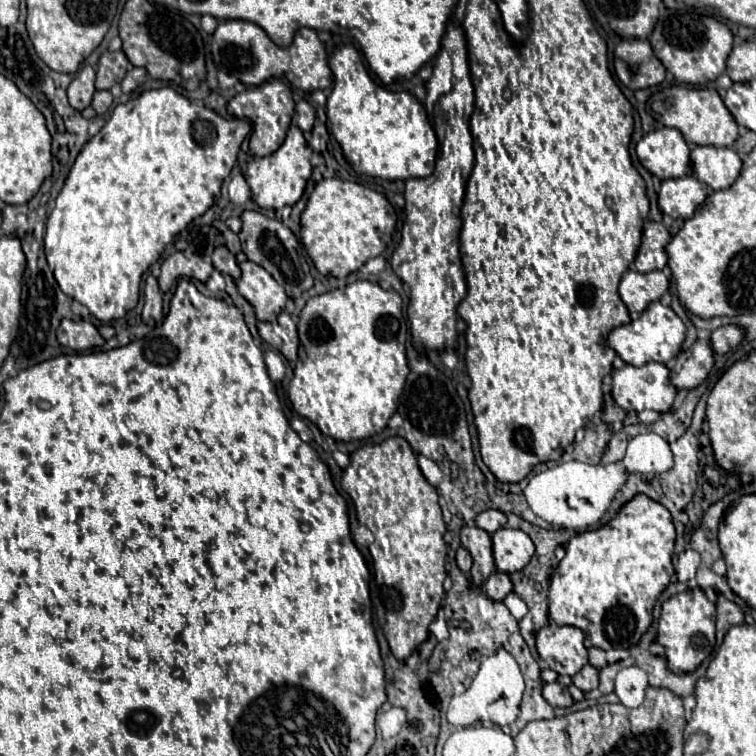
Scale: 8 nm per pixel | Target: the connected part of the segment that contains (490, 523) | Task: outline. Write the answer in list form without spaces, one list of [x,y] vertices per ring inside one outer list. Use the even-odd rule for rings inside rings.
[[[489,509],[489,511],[479,513],[477,519],[475,519],[475,525],[477,525],[479,529],[487,531],[487,533],[493,533],[493,531],[505,527],[505,523],[507,523],[507,517],[505,517],[503,513],[495,511],[495,509]]]

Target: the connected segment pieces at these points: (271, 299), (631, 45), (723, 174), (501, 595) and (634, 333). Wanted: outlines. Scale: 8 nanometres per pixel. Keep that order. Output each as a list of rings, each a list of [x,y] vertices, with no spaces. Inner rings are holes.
[[[245,261],[241,267],[241,279],[237,283],[239,295],[243,295],[255,309],[259,321],[275,321],[285,309],[285,289],[257,263]]]
[[[627,39],[627,41],[621,41],[615,49],[615,75],[629,89],[647,89],[647,87],[663,83],[665,67],[655,57],[651,43],[647,39],[645,41],[643,39]]]
[[[695,147],[691,151],[693,177],[711,189],[729,189],[741,173],[741,159],[731,147]]]
[[[495,571],[487,581],[485,581],[485,591],[487,591],[487,597],[493,599],[493,601],[503,601],[507,597],[507,593],[513,591],[513,585],[509,581],[509,575],[507,573],[501,573],[501,571]]]
[[[655,301],[655,303],[651,303],[647,307],[647,311],[639,319],[631,321],[631,323],[627,323],[623,327],[613,329],[609,333],[609,337],[607,337],[607,345],[611,349],[615,349],[617,355],[625,363],[635,365],[635,367],[641,367],[641,365],[651,363],[651,361],[669,363],[671,359],[675,359],[679,355],[679,351],[681,351],[681,345],[685,341],[685,335],[687,335],[687,327],[679,319],[679,315],[671,307],[665,307],[659,301]]]

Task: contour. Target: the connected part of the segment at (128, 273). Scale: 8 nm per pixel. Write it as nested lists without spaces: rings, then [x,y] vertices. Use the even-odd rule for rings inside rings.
[[[163,87],[163,89],[149,89],[145,93],[141,93],[139,97],[135,99],[129,99],[127,103],[121,103],[115,107],[113,115],[109,117],[109,121],[105,123],[105,127],[95,135],[91,137],[85,147],[79,151],[79,157],[75,159],[67,179],[65,179],[65,185],[63,189],[59,191],[59,197],[55,201],[55,209],[51,211],[49,219],[46,221],[46,231],[44,236],[44,251],[47,263],[49,267],[53,267],[53,273],[55,273],[55,279],[61,287],[61,291],[79,301],[81,305],[85,305],[99,321],[103,323],[109,323],[113,319],[119,319],[123,317],[127,311],[131,311],[137,301],[139,301],[139,285],[141,285],[141,275],[149,269],[151,263],[155,263],[161,253],[163,253],[163,247],[173,241],[173,237],[183,231],[195,217],[203,215],[211,205],[217,203],[219,199],[219,189],[221,189],[221,183],[223,179],[231,173],[235,161],[237,161],[237,153],[239,153],[239,147],[243,143],[243,139],[251,133],[251,125],[249,121],[245,119],[223,119],[219,117],[217,113],[213,113],[213,123],[209,121],[203,121],[199,117],[199,107],[195,103],[191,103],[187,97],[179,95],[175,89],[171,87]]]

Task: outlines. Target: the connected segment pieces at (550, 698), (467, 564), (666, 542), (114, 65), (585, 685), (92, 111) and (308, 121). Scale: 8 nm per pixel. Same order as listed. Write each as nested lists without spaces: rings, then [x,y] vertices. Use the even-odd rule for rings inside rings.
[[[557,681],[543,685],[543,697],[553,707],[571,707],[573,705],[573,699],[569,695],[569,689],[565,685],[557,683]]]
[[[459,547],[455,559],[457,559],[457,567],[467,575],[469,569],[471,569],[471,563],[473,563],[473,561],[471,561],[471,555],[467,553],[467,549],[465,549],[465,547]]]
[[[635,495],[621,507],[617,517],[597,531],[585,531],[575,535],[565,545],[565,557],[559,561],[549,587],[549,617],[557,625],[575,625],[585,633],[589,647],[603,651],[609,649],[631,649],[635,647],[651,625],[651,611],[657,597],[669,585],[673,571],[673,545],[675,527],[671,513],[649,499],[647,495]]]
[[[105,51],[99,57],[99,69],[97,69],[97,89],[111,89],[115,83],[121,83],[125,73],[129,69],[129,59],[123,51]]]
[[[585,665],[575,677],[573,677],[573,685],[575,687],[579,687],[583,693],[587,693],[587,691],[591,691],[591,689],[595,689],[597,685],[599,685],[599,679],[597,679],[597,669],[595,667],[591,667],[591,665]]]
[[[97,91],[91,105],[87,109],[83,109],[83,117],[93,119],[97,115],[103,115],[111,107],[111,103],[113,103],[113,97],[109,91]]]
[[[299,101],[299,103],[295,105],[293,123],[295,123],[301,131],[309,133],[309,131],[313,129],[313,121],[315,121],[315,107],[313,107],[309,101]]]

